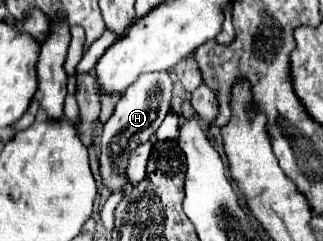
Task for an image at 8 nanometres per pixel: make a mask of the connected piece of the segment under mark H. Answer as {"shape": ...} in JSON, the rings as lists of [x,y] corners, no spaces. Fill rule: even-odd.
{"shape":[[[166,70],[142,74],[142,78],[138,78],[118,100],[110,120],[104,124],[102,154],[100,154],[100,174],[104,184],[112,192],[120,190],[126,184],[126,176],[124,176],[126,158],[138,144],[150,142],[154,138],[166,112],[170,110],[170,100],[172,100],[172,78]]]}

